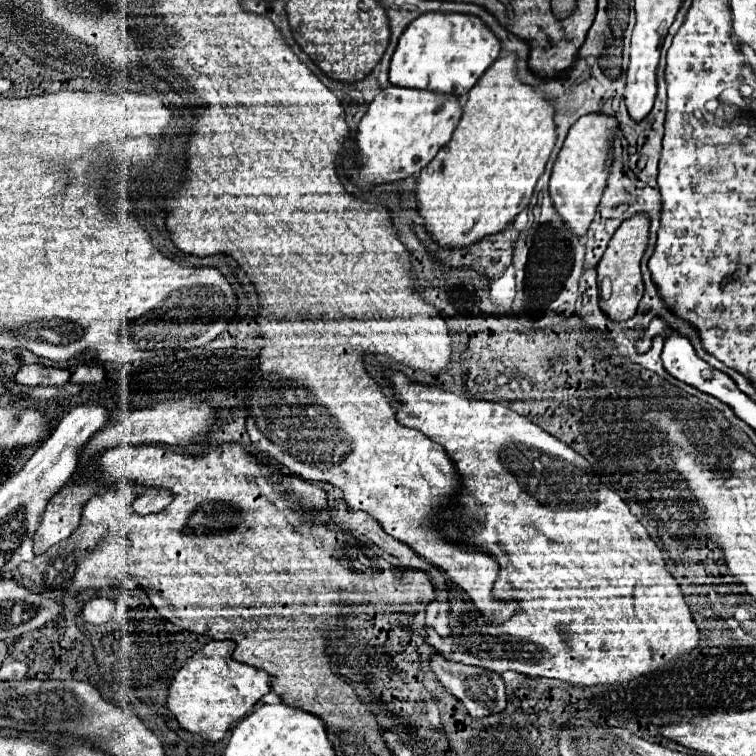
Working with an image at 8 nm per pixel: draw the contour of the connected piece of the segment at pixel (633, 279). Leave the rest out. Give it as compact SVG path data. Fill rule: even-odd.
M637 212L635 216L627 218L619 228L617 232L613 234L601 262L597 264L597 274L599 274L599 280L609 276L611 278L611 284L613 284L613 294L601 302L601 308L603 312L611 318L611 320L629 320L633 318L633 314L637 312L637 306L643 298L643 292L645 292L645 286L643 286L643 276L641 276L641 258L647 250L647 242L649 242L649 226L651 226L651 220L649 220L649 214L647 212Z

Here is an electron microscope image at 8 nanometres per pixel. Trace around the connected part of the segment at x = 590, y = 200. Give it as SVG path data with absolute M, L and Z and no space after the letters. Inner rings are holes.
M585 114L581 116L569 130L563 148L553 164L551 182L549 182L549 194L551 200L561 214L561 218L567 222L573 234L583 236L597 212L597 206L603 198L611 160L609 154L611 142L615 140L615 134L619 132L619 122L611 114Z

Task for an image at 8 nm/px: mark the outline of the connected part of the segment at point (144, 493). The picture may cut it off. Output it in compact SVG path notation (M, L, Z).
M145 488L137 490L137 510L141 516L161 512L165 506L169 506L173 500L173 494L169 490L159 490L159 488Z

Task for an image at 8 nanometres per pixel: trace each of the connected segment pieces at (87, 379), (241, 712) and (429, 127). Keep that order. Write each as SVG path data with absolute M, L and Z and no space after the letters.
M81 364L75 368L75 372L69 378L71 382L77 384L95 384L103 380L103 368L91 368L89 364Z
M211 640L183 664L169 688L167 706L179 720L181 728L195 732L209 742L219 742L231 726L253 710L261 696L271 692L273 676L253 666L235 662L231 658L233 650L233 640Z
M393 84L383 88L359 122L357 150L353 156L343 158L347 174L361 188L413 176L451 140L461 116L461 98L449 98L449 94L433 94L429 90L409 90Z

